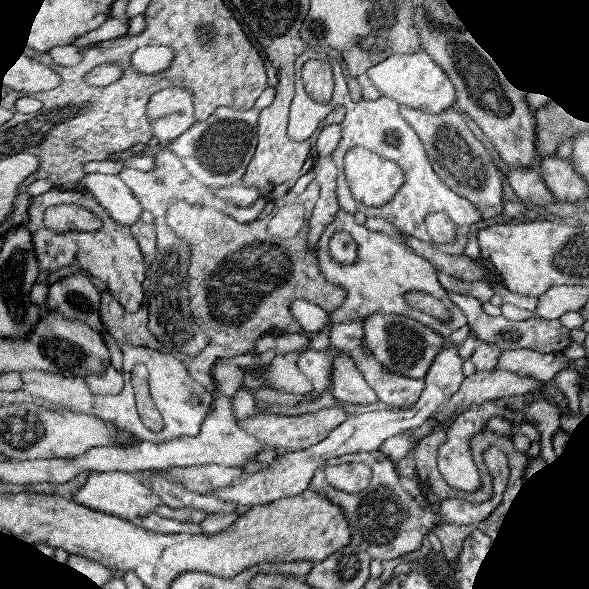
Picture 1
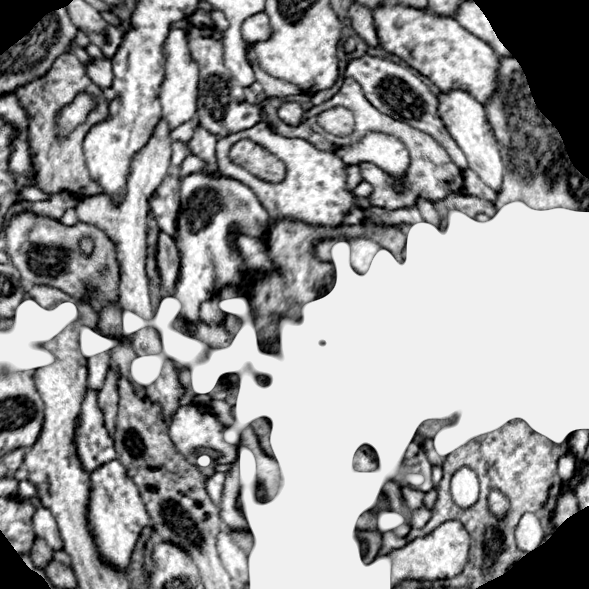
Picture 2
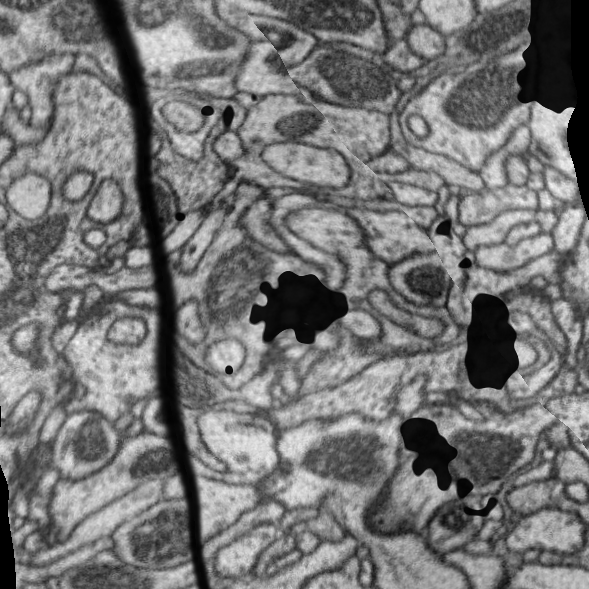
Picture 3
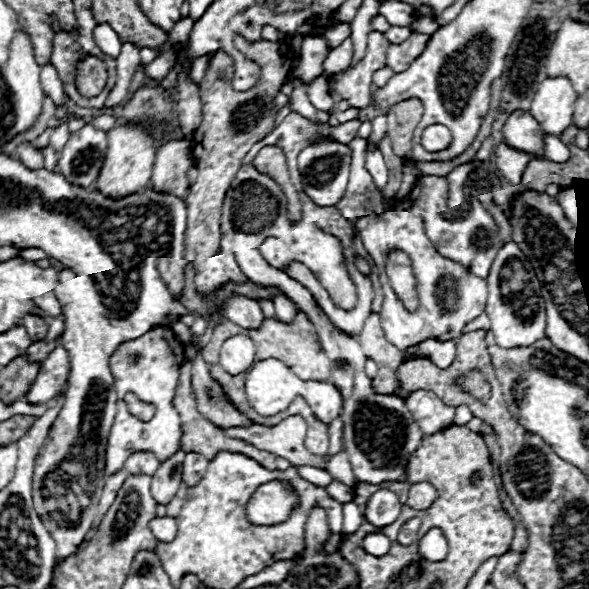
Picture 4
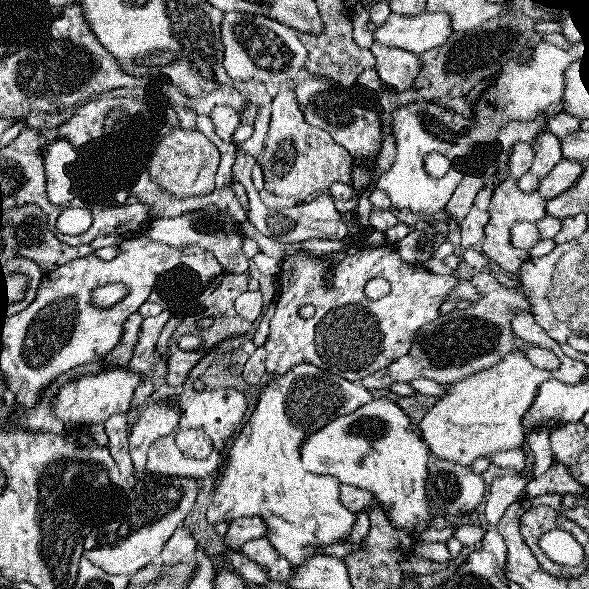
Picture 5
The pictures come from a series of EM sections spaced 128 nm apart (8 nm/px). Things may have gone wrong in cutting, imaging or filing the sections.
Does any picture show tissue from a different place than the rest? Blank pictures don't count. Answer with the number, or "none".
none

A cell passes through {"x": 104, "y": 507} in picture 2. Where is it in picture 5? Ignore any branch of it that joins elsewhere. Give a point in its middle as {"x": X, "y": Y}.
{"x": 265, "y": 476}

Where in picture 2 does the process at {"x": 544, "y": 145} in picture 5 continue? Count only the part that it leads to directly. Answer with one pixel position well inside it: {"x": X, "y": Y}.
{"x": 137, "y": 69}

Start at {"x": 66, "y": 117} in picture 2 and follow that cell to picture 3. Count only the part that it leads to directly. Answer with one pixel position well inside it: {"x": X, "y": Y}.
{"x": 487, "y": 452}

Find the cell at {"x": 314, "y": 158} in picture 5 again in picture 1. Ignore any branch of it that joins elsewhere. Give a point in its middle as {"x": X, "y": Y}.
{"x": 377, "y": 125}

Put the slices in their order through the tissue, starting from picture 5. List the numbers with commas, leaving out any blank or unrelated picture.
5, 4, 3, 1, 2

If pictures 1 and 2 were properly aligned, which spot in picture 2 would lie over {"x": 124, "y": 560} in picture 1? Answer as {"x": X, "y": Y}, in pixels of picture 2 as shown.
{"x": 62, "y": 498}

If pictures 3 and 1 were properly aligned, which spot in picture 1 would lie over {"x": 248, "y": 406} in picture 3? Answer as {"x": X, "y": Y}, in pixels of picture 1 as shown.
{"x": 201, "y": 372}

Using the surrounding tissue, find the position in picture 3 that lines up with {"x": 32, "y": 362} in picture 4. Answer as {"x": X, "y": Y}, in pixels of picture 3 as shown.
{"x": 264, "y": 552}

